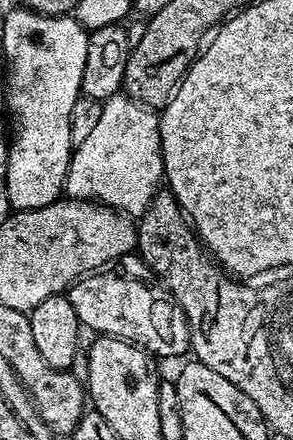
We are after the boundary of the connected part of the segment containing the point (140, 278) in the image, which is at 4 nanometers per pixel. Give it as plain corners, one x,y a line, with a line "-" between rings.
138,255
126,257
123,266
123,272
100,270
83,276
67,289
65,295
73,304
80,325
86,331
88,328
95,332
91,334
106,334
127,340
156,358
188,355
191,328
187,325
183,309
170,295
159,296
160,289
153,279
151,267

